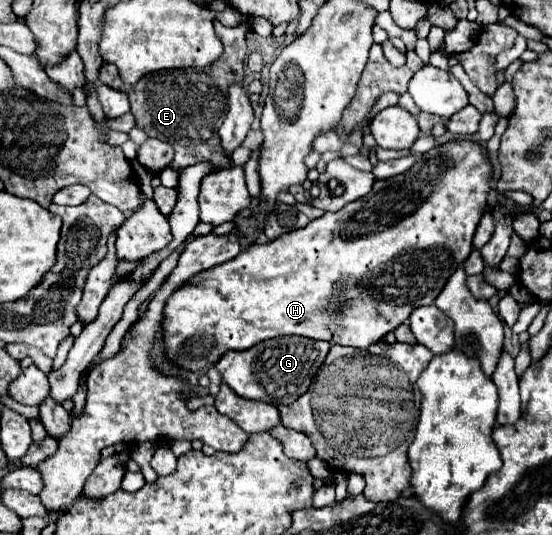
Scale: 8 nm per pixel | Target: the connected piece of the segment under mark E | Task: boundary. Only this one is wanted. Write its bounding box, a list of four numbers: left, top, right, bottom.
[99,20,251,170]

